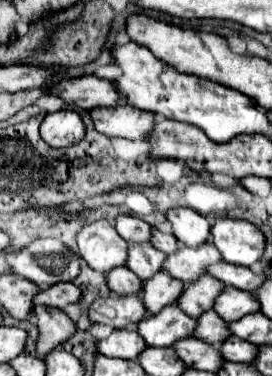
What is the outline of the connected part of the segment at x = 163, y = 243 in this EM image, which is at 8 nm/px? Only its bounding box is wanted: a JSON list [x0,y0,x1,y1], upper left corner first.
[149,228,177,254]

